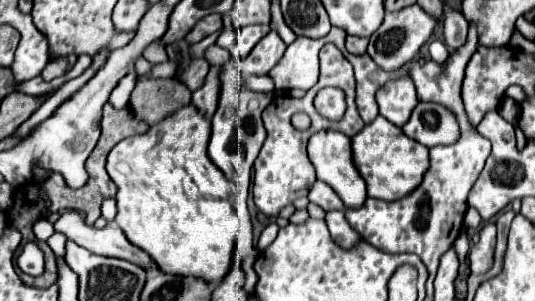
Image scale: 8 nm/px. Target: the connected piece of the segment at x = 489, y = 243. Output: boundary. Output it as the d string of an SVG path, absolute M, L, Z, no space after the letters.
M484 223L480 229L480 241L470 249L470 267L474 275L486 273L494 263L494 249L496 249L496 225Z

